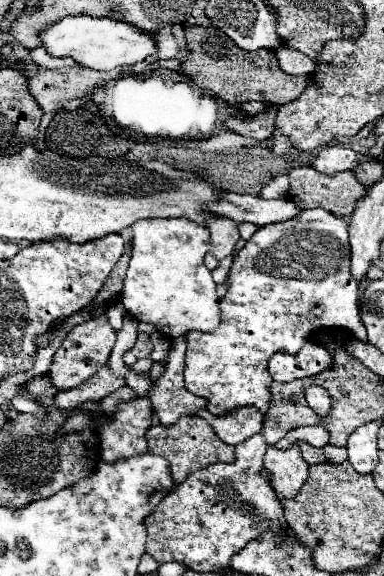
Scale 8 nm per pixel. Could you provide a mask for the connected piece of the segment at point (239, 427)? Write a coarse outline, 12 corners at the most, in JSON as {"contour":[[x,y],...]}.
{"contour":[[253,407],[225,417],[207,417],[229,445],[263,429],[263,415]]}

